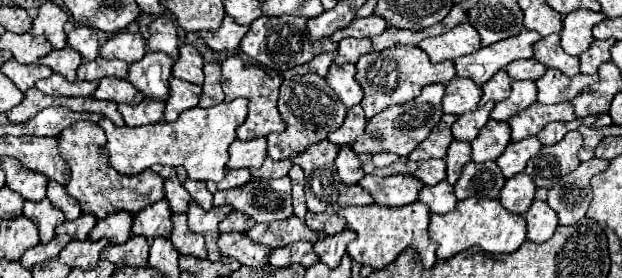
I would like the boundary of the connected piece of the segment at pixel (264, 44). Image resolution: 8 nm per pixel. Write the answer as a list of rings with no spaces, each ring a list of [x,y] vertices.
[[[280,16],[280,18],[258,18],[250,24],[250,30],[240,42],[240,48],[244,54],[254,58],[258,64],[270,70],[290,70],[298,64],[310,62],[318,52],[332,52],[337,50],[338,43],[333,43],[329,38],[323,38],[314,46],[310,44],[308,30],[306,30],[308,18],[296,18],[296,16]]]

